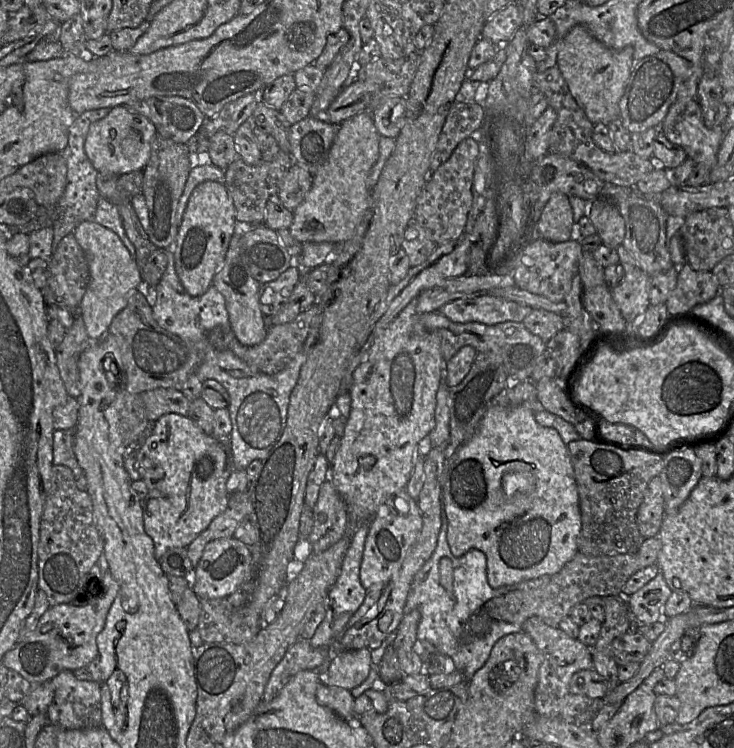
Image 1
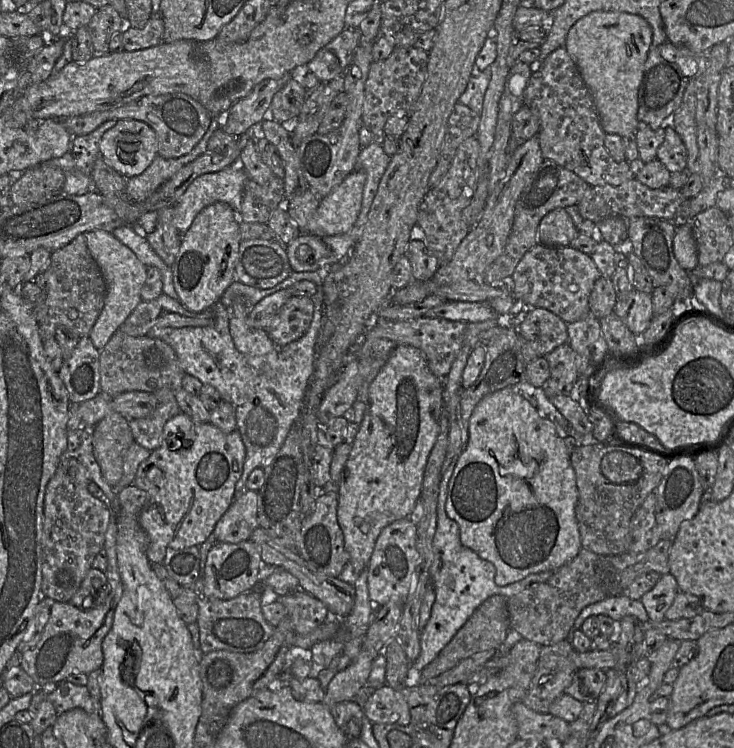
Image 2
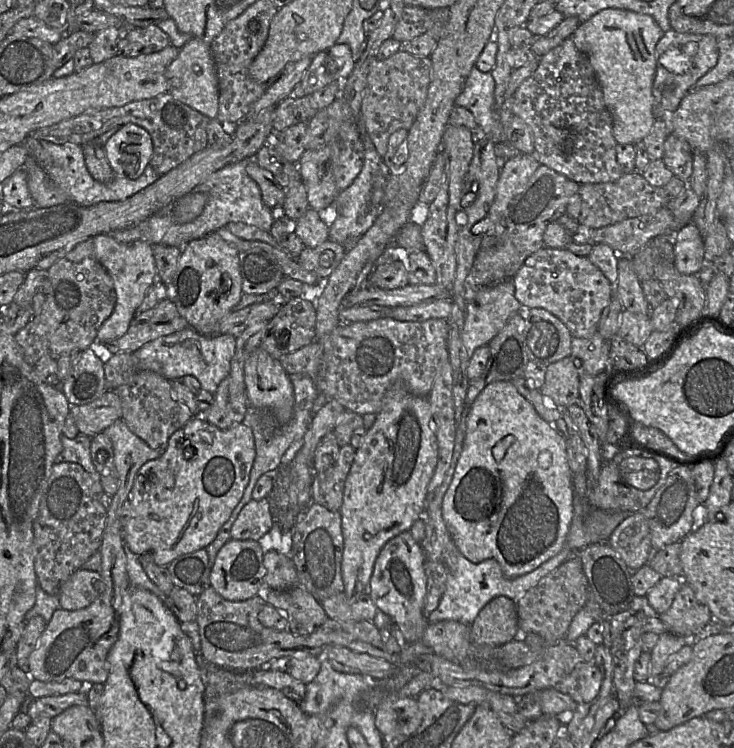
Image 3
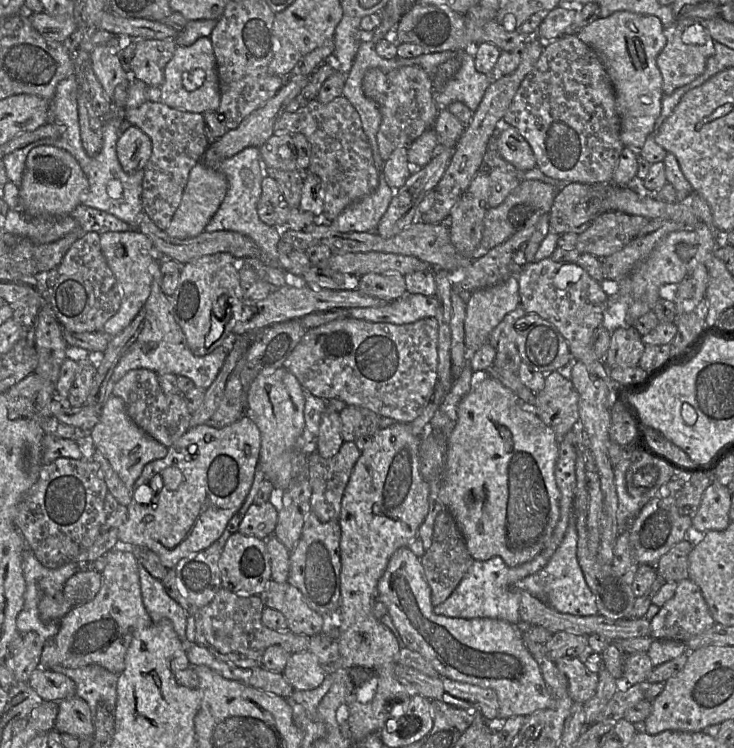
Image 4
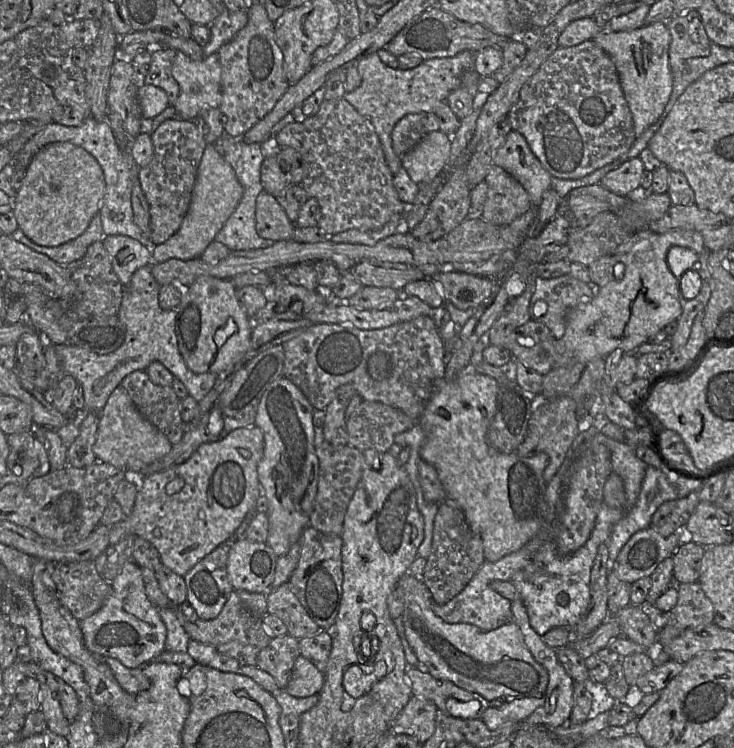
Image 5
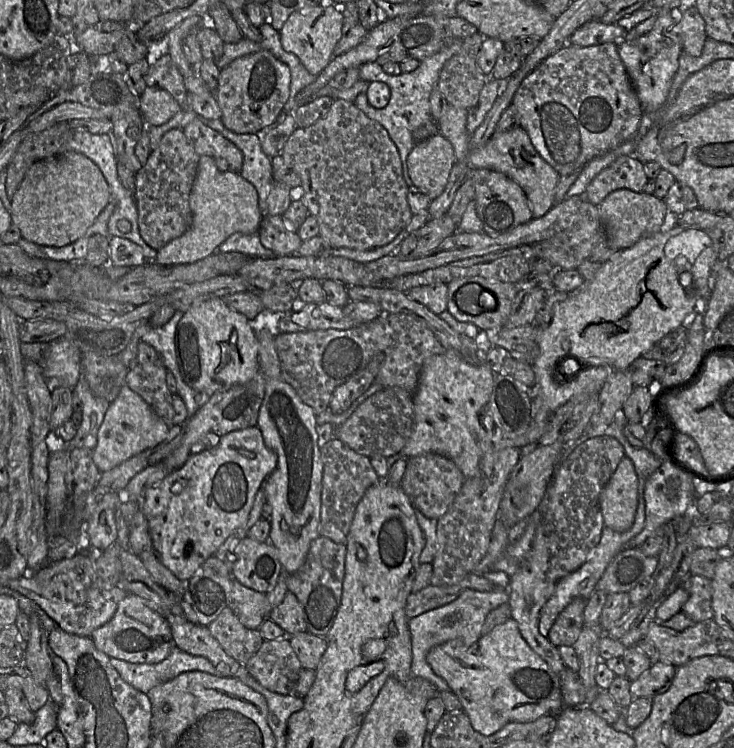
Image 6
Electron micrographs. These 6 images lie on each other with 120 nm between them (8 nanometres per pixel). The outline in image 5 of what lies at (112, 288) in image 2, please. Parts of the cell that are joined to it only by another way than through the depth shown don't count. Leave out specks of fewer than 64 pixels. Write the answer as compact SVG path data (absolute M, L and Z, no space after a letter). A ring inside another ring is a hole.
M104 234L102 242L123 287L130 283L133 274L140 267L153 263L152 252L134 238Z

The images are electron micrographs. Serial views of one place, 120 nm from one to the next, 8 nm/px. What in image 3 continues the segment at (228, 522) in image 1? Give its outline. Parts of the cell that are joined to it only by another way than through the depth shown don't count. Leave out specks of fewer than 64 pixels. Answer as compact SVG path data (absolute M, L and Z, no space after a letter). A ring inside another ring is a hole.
M268 499L250 500L241 510L230 530L234 540L260 540L269 533L274 522Z

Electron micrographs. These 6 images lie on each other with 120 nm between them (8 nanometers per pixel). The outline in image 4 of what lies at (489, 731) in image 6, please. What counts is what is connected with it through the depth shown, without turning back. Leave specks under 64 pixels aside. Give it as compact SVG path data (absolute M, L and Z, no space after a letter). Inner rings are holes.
M408 547L399 548L389 559L377 585L377 600L386 605L388 615L392 618L405 647L420 653L442 678L495 691L499 701L499 722L512 716L528 716L536 711L554 707L555 700L546 685L540 666L529 652L519 628L499 619L451 618L435 614L431 589L425 579L421 560Z

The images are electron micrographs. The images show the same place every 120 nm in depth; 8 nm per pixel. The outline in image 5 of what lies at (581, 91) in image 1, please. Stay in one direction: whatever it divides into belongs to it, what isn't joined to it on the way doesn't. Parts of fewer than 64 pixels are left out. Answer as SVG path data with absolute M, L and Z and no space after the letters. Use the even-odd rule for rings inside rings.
M654 22L630 31L602 29L593 39L613 61L629 106L635 137L657 122L669 100L673 76L669 67L670 33L667 22Z

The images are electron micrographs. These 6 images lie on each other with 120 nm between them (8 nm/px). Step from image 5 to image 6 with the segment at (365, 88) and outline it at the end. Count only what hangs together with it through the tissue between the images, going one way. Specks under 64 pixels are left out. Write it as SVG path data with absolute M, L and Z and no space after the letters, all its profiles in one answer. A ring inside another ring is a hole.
M450 40L447 45L438 53L420 61L419 66L412 72L401 73L399 75L389 75L384 72L382 66L375 62L368 62L359 67L360 78L371 83L380 81L385 83L390 89L390 100L386 107L375 108L367 98L366 92L361 92L353 102L357 108L364 112L370 119L380 123L388 132L390 138L395 143L402 162L403 177L409 186L414 186L408 173L407 158L415 146L412 133L419 126L429 121L434 121L430 111L430 95L437 87L440 72L444 64L461 50L463 40Z

